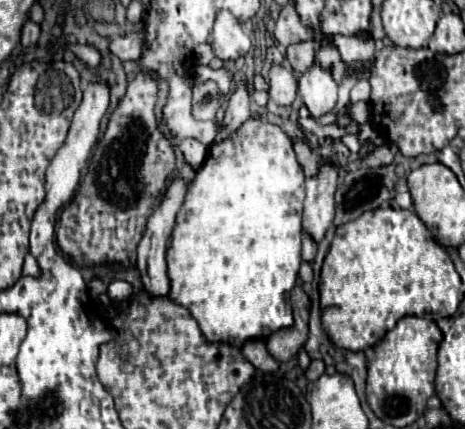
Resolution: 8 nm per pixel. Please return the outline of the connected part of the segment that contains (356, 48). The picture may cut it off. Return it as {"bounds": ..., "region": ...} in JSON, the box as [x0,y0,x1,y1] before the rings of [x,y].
{"bounds":[334,35,374,63],"region":[[[336,35],[334,43],[340,49],[340,55],[346,63],[356,63],[356,61],[368,61],[372,57],[372,43],[374,41],[370,35],[356,35],[356,37],[344,37]]]}

